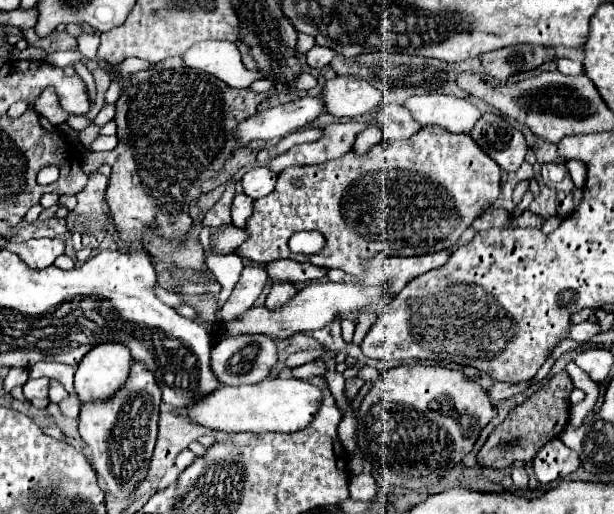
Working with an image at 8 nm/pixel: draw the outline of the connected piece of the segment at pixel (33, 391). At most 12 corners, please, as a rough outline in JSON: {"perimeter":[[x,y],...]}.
{"perimeter":[[49,378],[27,380],[23,386],[25,400],[47,398]]}

